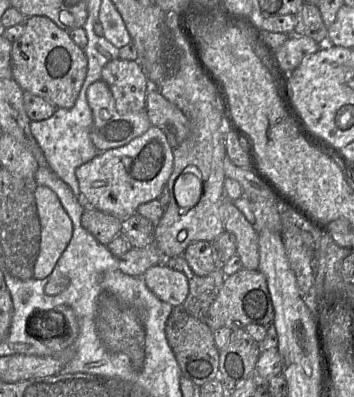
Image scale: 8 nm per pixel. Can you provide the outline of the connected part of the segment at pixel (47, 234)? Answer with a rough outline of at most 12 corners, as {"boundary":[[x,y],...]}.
{"boundary":[[38,185],[35,200],[41,245],[33,278],[52,273],[73,224],[52,189]]}

